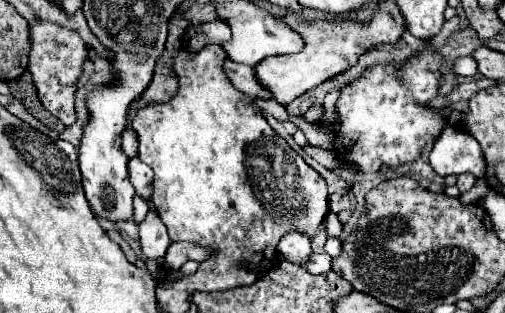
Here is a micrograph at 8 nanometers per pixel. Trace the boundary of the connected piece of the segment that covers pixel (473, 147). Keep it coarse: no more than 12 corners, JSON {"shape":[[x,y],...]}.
{"shape":[[445,126],[429,164],[439,176],[485,174],[479,142]]}

